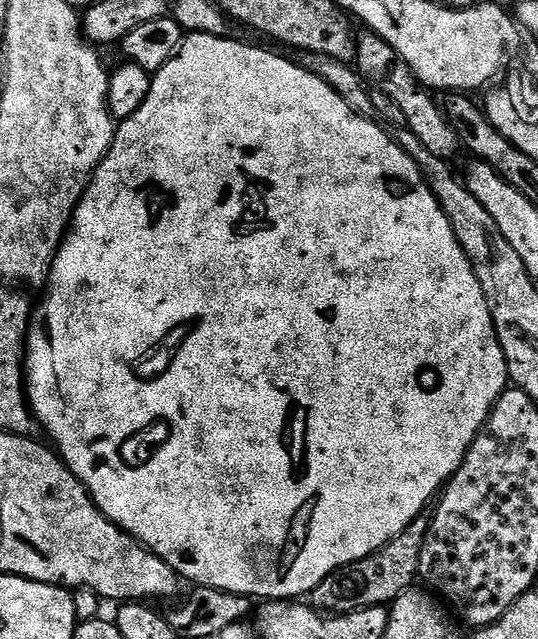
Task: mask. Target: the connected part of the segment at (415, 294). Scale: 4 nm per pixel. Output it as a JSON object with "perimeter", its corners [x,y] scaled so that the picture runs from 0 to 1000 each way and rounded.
{"perimeter":[[[348,53],[335,78],[296,111],[284,113],[279,144],[268,164],[260,164],[245,183],[217,194],[204,236],[167,275],[167,291],[145,316],[138,347],[130,351],[130,360],[100,405],[91,438],[82,449],[86,469],[72,487],[69,482],[56,507],[56,521],[48,526],[50,567],[45,587],[56,642],[65,654],[84,676],[100,685],[99,698],[132,740],[167,770],[177,790],[227,829],[297,870],[340,908],[355,906],[355,914],[461,931],[480,941],[546,941],[574,933],[584,919],[602,909],[602,903],[628,889],[645,887],[664,875],[682,875],[716,850],[727,850],[760,818],[786,804],[792,786],[823,767],[825,759],[851,737],[851,729],[866,718],[881,687],[903,667],[920,628],[942,610],[948,585],[933,535],[926,531],[926,516],[918,512],[918,498],[900,465],[900,452],[874,413],[872,401],[855,383],[851,363],[822,330],[807,296],[794,286],[775,252],[745,230],[738,216],[716,197],[654,172],[632,146],[610,135],[597,121],[571,111],[559,97],[545,99],[509,80],[493,80],[487,74],[470,74],[465,67],[428,59]]]}

